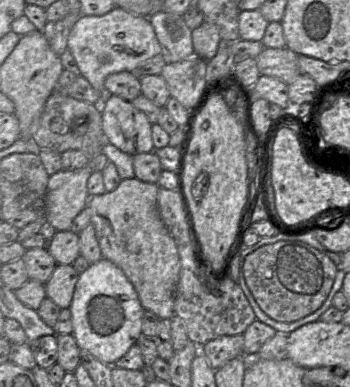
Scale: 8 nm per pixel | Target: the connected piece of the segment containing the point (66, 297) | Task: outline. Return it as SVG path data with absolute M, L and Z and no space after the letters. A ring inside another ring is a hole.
M57 264L45 284L46 296L61 309L69 308L78 278L72 265Z

